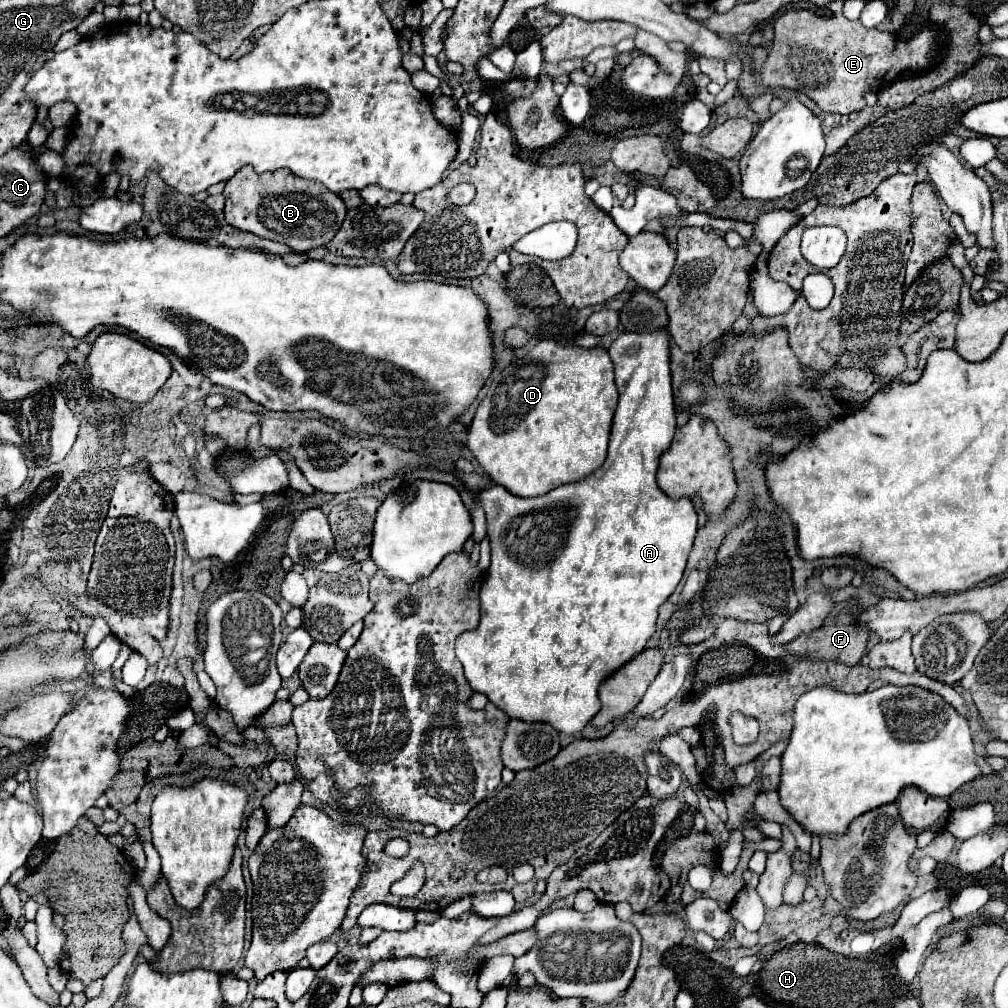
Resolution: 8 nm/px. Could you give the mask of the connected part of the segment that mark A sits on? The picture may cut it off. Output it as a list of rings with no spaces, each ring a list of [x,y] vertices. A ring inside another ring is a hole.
[[[656,330],[650,334],[620,334],[612,346],[608,348],[610,360],[614,364],[614,378],[616,378],[616,388],[620,394],[618,408],[614,414],[612,422],[612,434],[610,434],[610,446],[608,446],[608,456],[602,468],[594,470],[588,474],[588,478],[558,486],[550,490],[548,494],[536,496],[536,498],[518,498],[510,494],[502,486],[488,486],[482,492],[476,492],[476,500],[482,506],[486,514],[486,526],[488,526],[488,540],[492,546],[492,564],[488,572],[484,574],[482,590],[480,590],[480,626],[472,632],[466,632],[458,638],[456,642],[456,656],[464,666],[464,676],[474,692],[482,692],[488,696],[492,704],[496,704],[500,710],[504,710],[510,718],[524,720],[524,722],[548,722],[552,724],[558,732],[574,736],[584,730],[584,726],[596,716],[600,710],[600,700],[598,700],[598,686],[612,676],[618,668],[622,668],[626,662],[636,658],[644,648],[646,642],[652,638],[656,632],[656,618],[658,618],[658,608],[668,600],[668,596],[676,590],[682,572],[686,568],[686,560],[696,536],[696,524],[698,524],[698,514],[694,504],[688,498],[672,500],[668,498],[658,482],[656,482],[656,472],[660,464],[660,456],[668,450],[674,432],[676,432],[676,414],[674,414],[674,396],[672,396],[672,384],[670,384],[670,354],[668,354],[668,334],[666,330]]]

